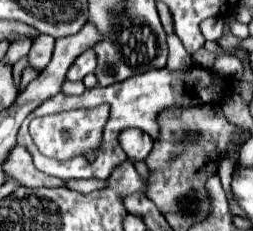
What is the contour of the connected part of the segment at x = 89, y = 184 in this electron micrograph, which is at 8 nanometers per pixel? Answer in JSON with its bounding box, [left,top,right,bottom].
[66,179,108,193]

